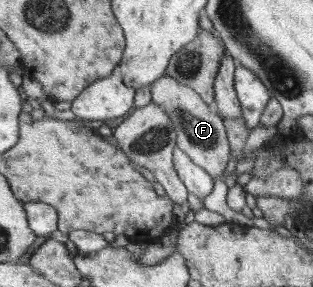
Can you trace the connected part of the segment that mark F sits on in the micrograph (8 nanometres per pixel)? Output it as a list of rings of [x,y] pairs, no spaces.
[[[165,74],[159,81],[154,81],[150,85],[152,87],[152,103],[158,104],[172,118],[172,125],[178,132],[178,147],[187,152],[215,180],[221,178],[225,174],[232,156],[224,117],[214,105],[205,103],[196,90],[172,76]]]

